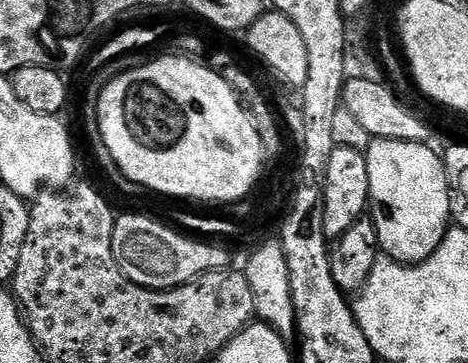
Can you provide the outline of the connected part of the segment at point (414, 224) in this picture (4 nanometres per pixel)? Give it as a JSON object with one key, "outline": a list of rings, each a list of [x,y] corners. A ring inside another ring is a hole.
{"outline":[[[371,139],[366,149],[368,182],[370,183],[369,215],[376,226],[378,247],[391,260],[399,264],[419,264],[427,260],[440,246],[452,224],[450,215],[450,184],[446,180],[443,157],[430,149],[429,143],[417,144],[407,140]]]}

